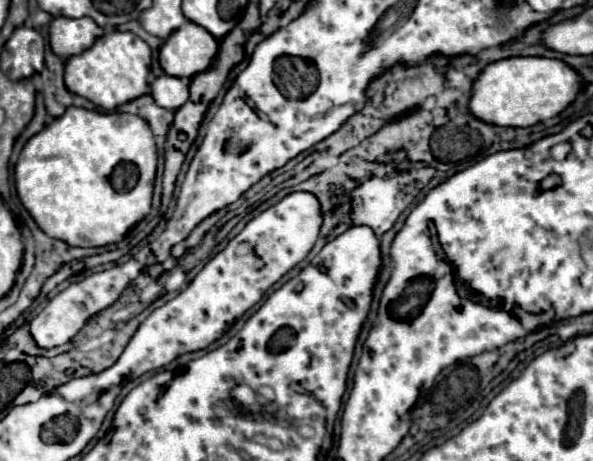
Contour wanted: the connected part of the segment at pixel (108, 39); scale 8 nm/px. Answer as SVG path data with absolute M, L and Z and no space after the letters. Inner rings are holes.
M110 32L98 38L90 50L68 58L64 82L66 88L90 102L112 110L148 92L150 74L150 46L132 32Z

